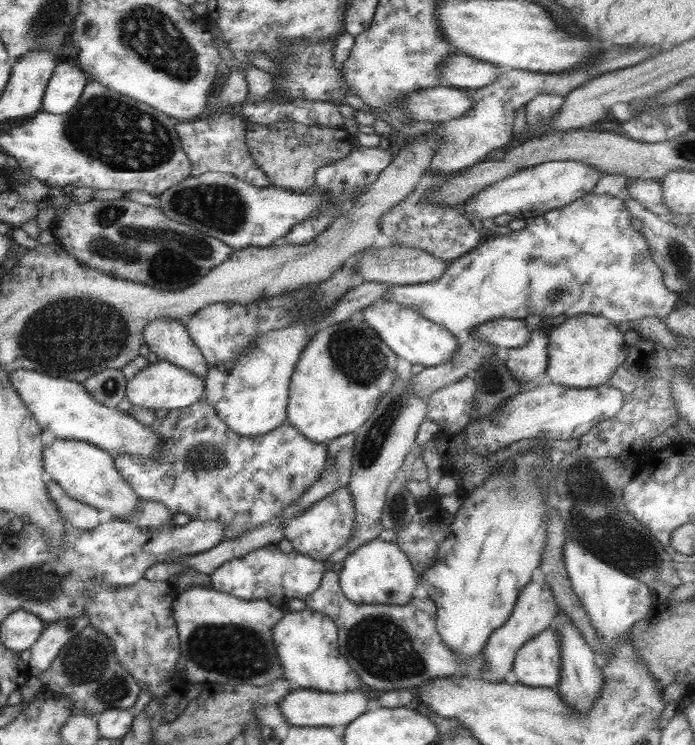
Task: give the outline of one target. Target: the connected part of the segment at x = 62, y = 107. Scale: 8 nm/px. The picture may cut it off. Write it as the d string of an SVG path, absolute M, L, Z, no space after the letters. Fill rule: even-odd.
M62 59L46 86L41 110L52 114L66 114L76 106L89 81L78 66L72 66Z

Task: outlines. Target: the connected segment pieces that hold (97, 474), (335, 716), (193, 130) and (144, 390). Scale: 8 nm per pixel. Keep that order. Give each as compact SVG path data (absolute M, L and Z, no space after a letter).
M54 440L50 448L42 450L42 464L47 479L54 480L73 500L98 511L106 510L119 521L126 521L135 514L139 497L118 472L109 452L80 440Z
M300 689L286 693L277 705L284 720L296 727L334 727L350 724L368 708L367 695L358 690L356 692L320 692L312 689Z
M210 110L198 121L175 123L175 131L180 138L181 148L190 159L190 176L205 172L222 172L246 181L255 187L269 187L270 180L258 167L246 145L246 122L238 115L224 113L223 110Z
M158 360L156 363L149 363L142 370L139 370L126 384L125 395L128 396L128 400L132 406L142 406L142 408L148 408L148 410L164 410L173 411L178 408L186 408L194 402L198 402L201 399L204 392L204 378L194 375L170 363L170 361Z

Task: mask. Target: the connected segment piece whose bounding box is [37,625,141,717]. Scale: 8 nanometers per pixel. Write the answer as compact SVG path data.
M87 625L73 636L56 655L50 668L37 676L42 684L70 699L80 715L98 716L110 709L132 710L140 694L140 685L118 663L110 639L94 626Z

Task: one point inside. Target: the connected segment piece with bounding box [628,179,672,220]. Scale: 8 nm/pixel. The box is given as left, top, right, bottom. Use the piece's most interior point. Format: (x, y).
(648, 193)

